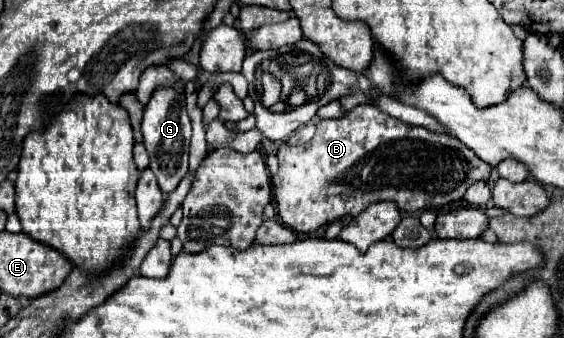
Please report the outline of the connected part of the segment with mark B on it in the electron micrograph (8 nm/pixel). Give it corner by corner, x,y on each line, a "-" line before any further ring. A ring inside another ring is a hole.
370,104
354,106
342,118
320,120
314,138
302,146
284,144
278,150
280,168
272,178
272,192
278,206
278,218
284,226
296,232
316,232
320,226
338,218
354,218
374,202
390,200
404,212
416,212
426,208
440,208
464,198
468,186
474,182
488,182
492,166
480,160
466,144
450,134
438,134
418,128
418,138
410,136
412,126
396,120

